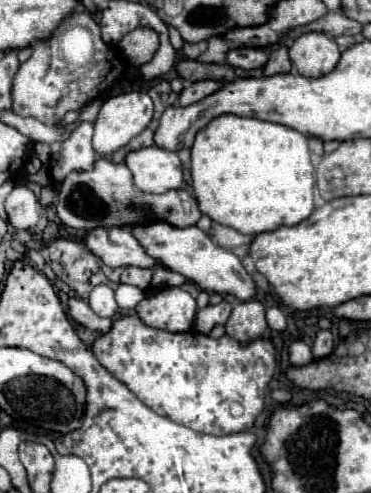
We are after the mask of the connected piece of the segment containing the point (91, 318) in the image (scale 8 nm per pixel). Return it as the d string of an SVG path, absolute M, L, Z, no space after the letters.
M70 297L70 299L68 299L68 311L70 311L70 315L72 315L74 321L82 323L84 327L88 327L88 329L92 329L92 331L106 333L106 331L110 331L110 327L112 327L112 319L102 319L102 317L98 317L84 299Z

